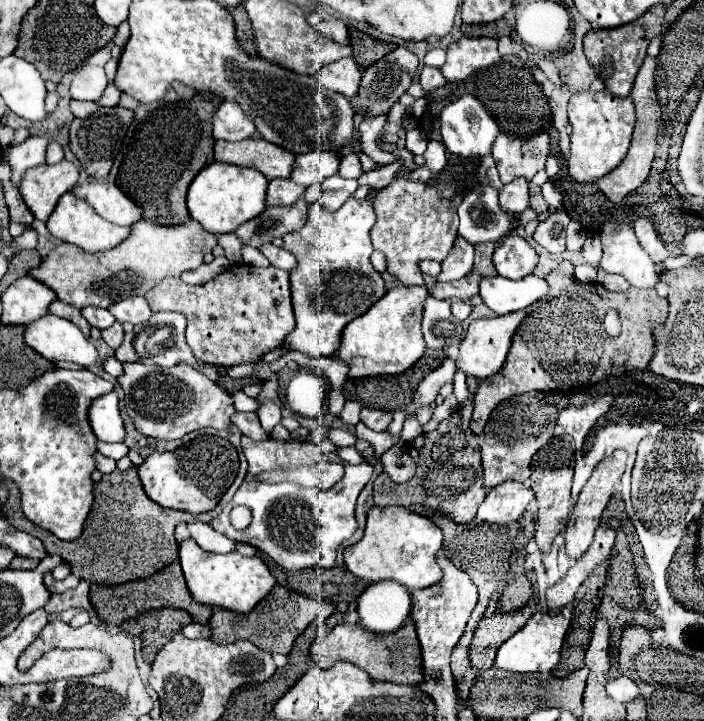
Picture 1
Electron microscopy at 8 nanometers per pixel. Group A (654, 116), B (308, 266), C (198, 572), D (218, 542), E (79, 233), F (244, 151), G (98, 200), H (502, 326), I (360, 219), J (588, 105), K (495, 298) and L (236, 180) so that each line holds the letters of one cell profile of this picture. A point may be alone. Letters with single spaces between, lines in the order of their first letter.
A
B I
C
D
E
F
G
H
J
K
L

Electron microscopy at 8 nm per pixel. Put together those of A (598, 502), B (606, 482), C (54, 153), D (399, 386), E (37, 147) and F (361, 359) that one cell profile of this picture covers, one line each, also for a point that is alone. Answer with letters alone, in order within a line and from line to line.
A B
C
D
E
F

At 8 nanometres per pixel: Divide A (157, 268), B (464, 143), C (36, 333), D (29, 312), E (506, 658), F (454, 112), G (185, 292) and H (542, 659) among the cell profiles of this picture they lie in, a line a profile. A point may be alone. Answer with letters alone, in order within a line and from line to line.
A
B F
C
D
E H
G

